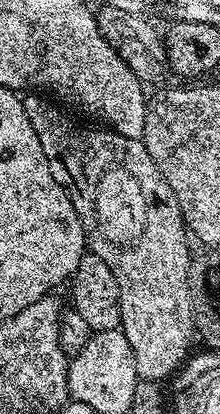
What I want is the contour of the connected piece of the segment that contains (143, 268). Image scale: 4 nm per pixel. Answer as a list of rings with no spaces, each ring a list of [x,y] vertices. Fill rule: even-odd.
[[[28,93],[23,98],[25,116],[29,116],[29,124],[33,124],[33,132],[37,132],[37,140],[41,140],[41,148],[45,151],[45,160],[49,160],[49,172],[53,172],[53,180],[57,180],[57,184],[61,184],[65,188],[65,192],[69,196],[73,208],[77,208],[77,216],[81,216],[81,224],[87,237],[87,250],[90,253],[101,256],[101,260],[105,260],[105,264],[109,264],[110,270],[113,271],[113,276],[117,276],[117,288],[121,292],[121,320],[119,321],[119,325],[123,334],[129,340],[129,346],[133,348],[135,367],[137,368],[140,379],[162,383],[164,381],[163,378],[169,377],[171,373],[172,377],[182,367],[183,363],[187,361],[193,350],[191,341],[196,341],[197,338],[195,317],[191,311],[191,289],[187,283],[191,275],[193,253],[191,254],[190,248],[187,247],[189,231],[187,225],[183,223],[181,208],[177,204],[177,196],[173,196],[173,188],[169,188],[169,184],[161,176],[161,172],[157,168],[153,156],[149,156],[145,144],[140,139],[121,136],[115,130],[100,128],[95,124],[89,124],[93,126],[86,126],[85,123],[78,122],[73,115],[66,114],[61,107],[54,106],[50,101],[54,102],[50,97],[44,96],[42,93]]]

